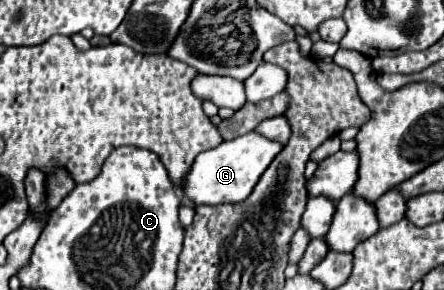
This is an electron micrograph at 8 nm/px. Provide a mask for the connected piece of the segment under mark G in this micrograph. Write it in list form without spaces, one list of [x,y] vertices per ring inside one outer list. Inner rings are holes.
[[[246,133],[232,141],[222,141],[218,147],[204,151],[196,157],[186,179],[182,181],[182,195],[194,205],[220,205],[220,203],[240,203],[250,197],[260,175],[278,155],[284,145],[274,143],[258,133]]]

